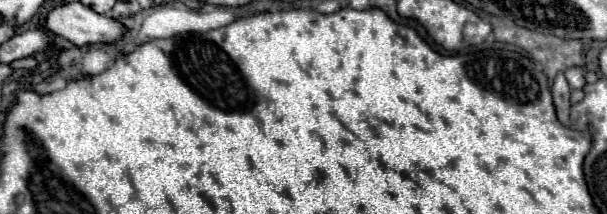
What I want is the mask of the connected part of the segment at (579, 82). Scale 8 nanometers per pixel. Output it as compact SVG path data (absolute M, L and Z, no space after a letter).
M572 67L564 75L566 75L566 79L568 79L572 89L582 89L586 85L586 81L584 81L584 69L582 67Z

